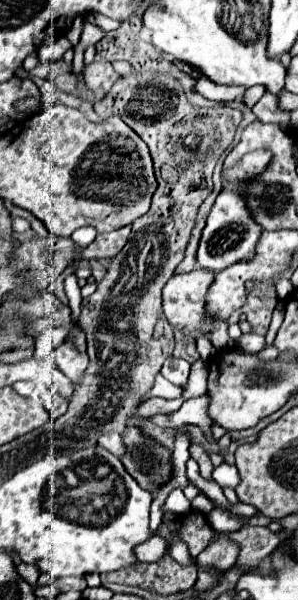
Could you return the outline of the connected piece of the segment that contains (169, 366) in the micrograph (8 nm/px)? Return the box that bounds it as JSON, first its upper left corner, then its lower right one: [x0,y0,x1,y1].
[161,357,191,387]

